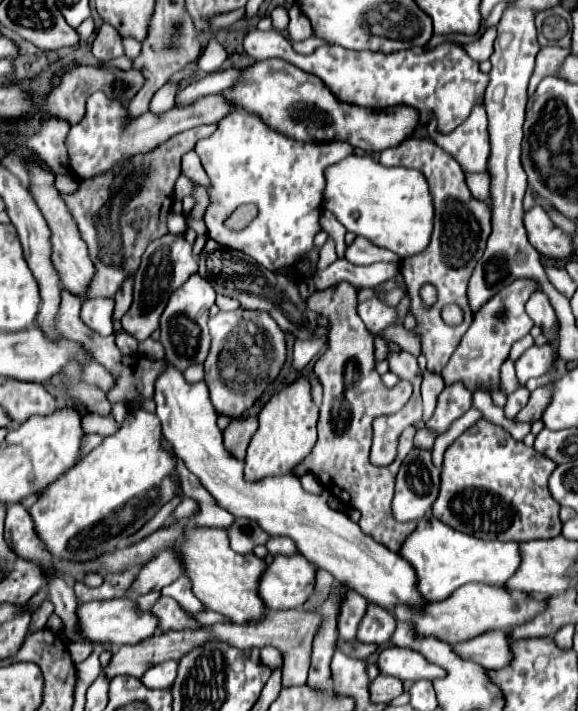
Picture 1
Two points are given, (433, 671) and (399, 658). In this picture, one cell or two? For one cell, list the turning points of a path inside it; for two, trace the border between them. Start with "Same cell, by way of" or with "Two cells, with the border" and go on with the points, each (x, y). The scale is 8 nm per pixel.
Same cell, by way of (402, 670)

